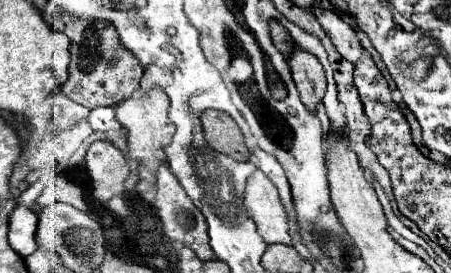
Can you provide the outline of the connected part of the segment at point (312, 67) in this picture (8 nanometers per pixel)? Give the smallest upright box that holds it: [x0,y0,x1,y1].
[287,45,327,111]

